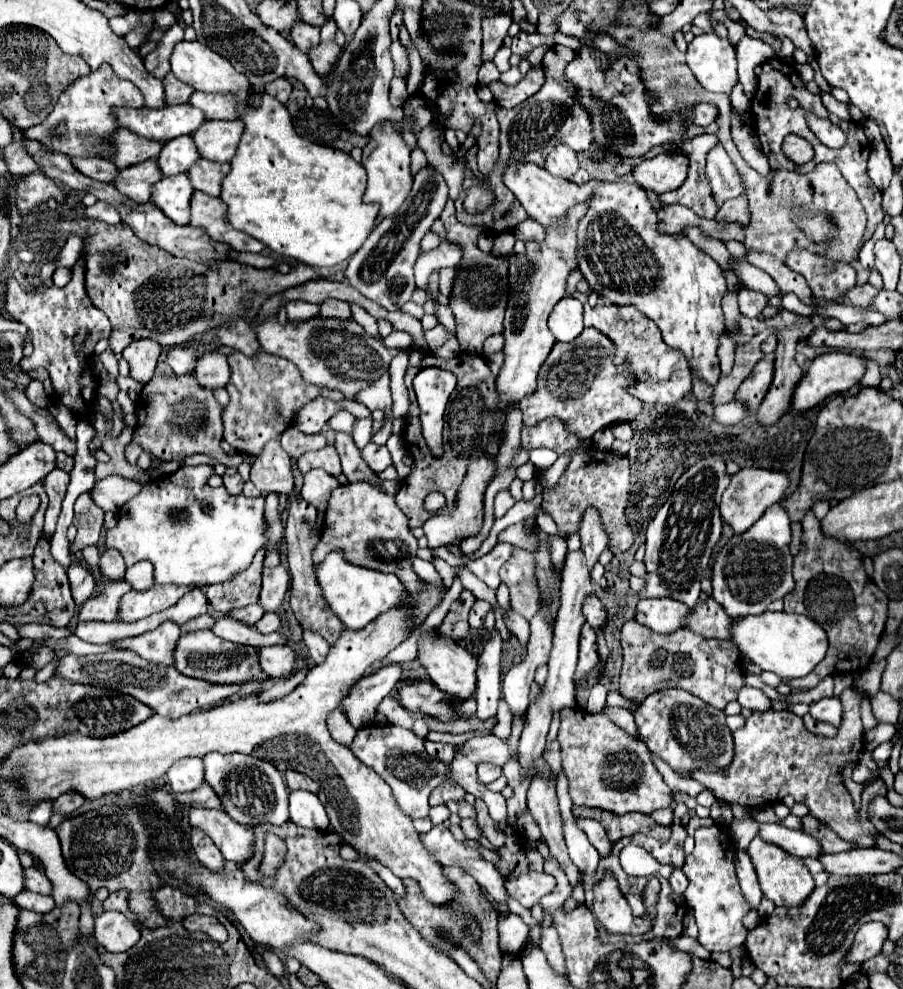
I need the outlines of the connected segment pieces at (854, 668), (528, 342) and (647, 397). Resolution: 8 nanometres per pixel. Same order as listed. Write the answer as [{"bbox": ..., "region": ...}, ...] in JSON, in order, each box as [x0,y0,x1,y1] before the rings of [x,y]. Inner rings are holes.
[{"bbox":[782,510,886,690],"region":[[[812,510],[804,514],[802,520],[802,544],[800,552],[794,556],[792,568],[796,588],[784,596],[784,612],[796,612],[812,618],[818,622],[824,632],[828,634],[828,652],[824,660],[812,670],[812,674],[782,680],[784,684],[792,686],[794,690],[808,690],[814,688],[824,676],[834,672],[862,672],[880,642],[880,634],[884,632],[886,624],[886,594],[876,588],[876,584],[868,578],[862,562],[862,554],[858,550],[848,550],[846,544],[836,540],[824,540],[820,534],[820,522]],[[860,604],[874,608],[874,618],[870,624],[860,624],[856,618],[856,608]]]},{"bbox":[496,204,586,408],"region":[[[578,204],[568,212],[568,218],[562,222],[562,232],[548,232],[546,240],[542,244],[526,242],[526,256],[512,256],[510,262],[510,300],[508,300],[508,310],[506,310],[506,320],[504,320],[504,336],[506,336],[506,348],[504,348],[504,364],[502,370],[496,378],[496,388],[500,394],[500,408],[506,408],[508,404],[518,404],[520,398],[526,394],[532,394],[536,388],[536,376],[546,360],[550,348],[554,346],[556,338],[548,330],[548,316],[556,302],[566,294],[566,278],[572,268],[576,268],[576,226],[578,220],[586,212],[586,204]]]},{"bbox":[592,298,692,406],"region":[[[598,298],[598,304],[592,310],[592,326],[598,328],[602,334],[606,334],[616,344],[616,354],[624,360],[628,358],[636,378],[638,386],[634,388],[634,396],[640,398],[646,404],[666,404],[672,406],[680,402],[692,388],[692,372],[688,368],[688,362],[680,350],[668,348],[660,336],[660,330],[656,324],[640,314],[634,308],[624,308],[610,304],[606,298]]]}]

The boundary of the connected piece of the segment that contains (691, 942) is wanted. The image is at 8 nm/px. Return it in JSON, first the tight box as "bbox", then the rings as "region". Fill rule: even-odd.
{"bbox":[662,935,710,960],"region":[[[680,935],[676,938],[665,938],[662,937],[662,940],[668,942],[670,945],[675,948],[685,951],[687,953],[693,953],[696,957],[702,958],[704,960],[710,959],[710,952],[708,952],[696,939]]]}

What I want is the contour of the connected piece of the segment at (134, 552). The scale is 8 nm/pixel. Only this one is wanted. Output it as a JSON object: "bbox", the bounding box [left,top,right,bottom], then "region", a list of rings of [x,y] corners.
{"bbox":[104,466,266,584],"region":[[[180,466],[176,474],[160,476],[158,480],[150,480],[144,484],[142,492],[120,508],[116,528],[106,532],[104,548],[118,550],[126,562],[126,568],[134,566],[140,560],[148,560],[154,564],[154,580],[156,584],[218,584],[224,582],[252,562],[258,548],[266,544],[264,538],[264,496],[246,498],[242,494],[230,496],[222,486],[208,486],[208,478],[214,474],[212,466]]]}

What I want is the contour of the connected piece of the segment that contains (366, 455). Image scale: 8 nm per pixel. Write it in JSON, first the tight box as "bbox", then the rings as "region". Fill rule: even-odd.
{"bbox":[362,442,392,474],"region":[[[370,442],[364,450],[362,450],[362,458],[366,460],[366,464],[378,474],[382,472],[384,468],[388,468],[392,464],[392,458],[390,458],[390,452],[386,446],[378,446],[374,442]]]}

